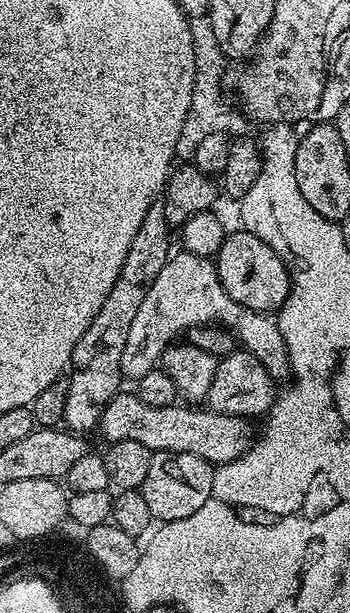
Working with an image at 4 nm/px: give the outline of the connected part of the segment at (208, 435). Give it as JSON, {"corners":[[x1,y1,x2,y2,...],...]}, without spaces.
{"corners":[[122,391,116,393,111,403,107,403,103,409,99,433,109,443,130,441,143,443,143,447,152,449,154,453,199,455,199,459,216,467,237,461,246,453,255,440,255,429,249,425,252,424,244,417,214,413,208,407,190,407,185,403,171,407,147,407,147,403,143,403,136,392]]}

